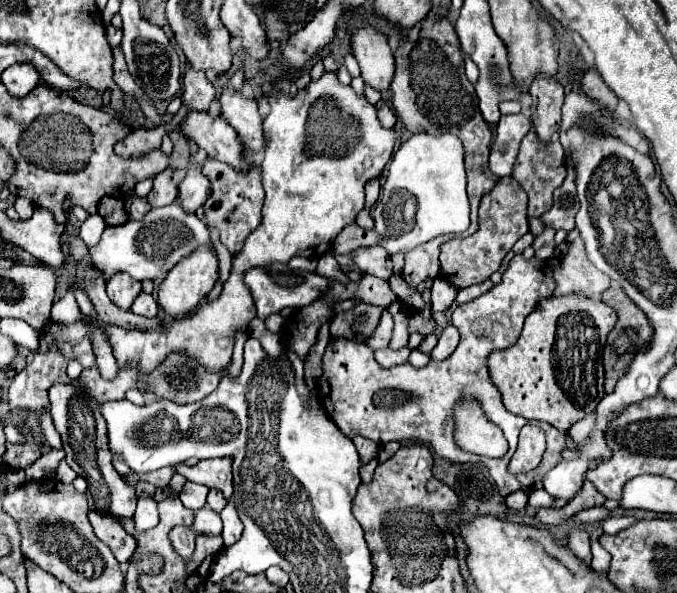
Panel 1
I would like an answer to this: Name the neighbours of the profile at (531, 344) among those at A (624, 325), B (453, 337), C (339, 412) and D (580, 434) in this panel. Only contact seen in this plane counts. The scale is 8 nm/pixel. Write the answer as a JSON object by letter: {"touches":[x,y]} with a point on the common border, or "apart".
{"A":{"touches":[606,340]},"B":"apart","C":{"touches":[503,401]},"D":{"touches":[579,420]}}

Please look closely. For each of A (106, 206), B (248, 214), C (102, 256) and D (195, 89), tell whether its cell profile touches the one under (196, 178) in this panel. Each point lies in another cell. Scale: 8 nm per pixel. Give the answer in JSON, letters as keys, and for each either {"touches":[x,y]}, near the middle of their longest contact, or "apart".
{"A":"apart","B":{"touches":[207,180]},"C":{"touches":[183,208]},"D":"apart"}

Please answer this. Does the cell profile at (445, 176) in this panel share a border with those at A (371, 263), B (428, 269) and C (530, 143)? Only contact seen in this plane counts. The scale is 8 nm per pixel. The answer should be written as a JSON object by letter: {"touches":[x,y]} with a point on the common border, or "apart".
{"A":{"touches":[385,249]},"B":{"touches":[428,241]},"C":"apart"}

